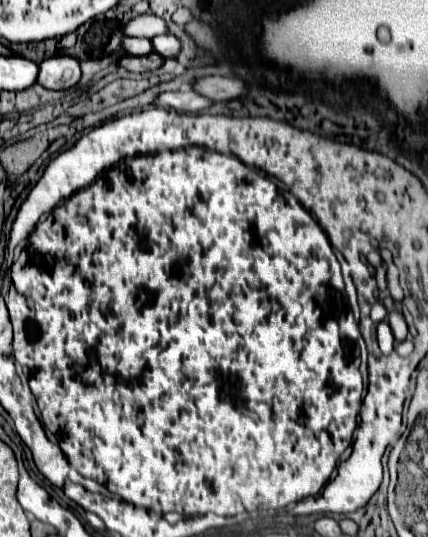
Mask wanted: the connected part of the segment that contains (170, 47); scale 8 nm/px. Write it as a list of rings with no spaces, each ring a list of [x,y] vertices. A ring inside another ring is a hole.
[[[170,34],[154,36],[152,46],[154,46],[154,52],[160,56],[172,56],[172,54],[178,54],[178,50],[180,50],[180,42]]]

